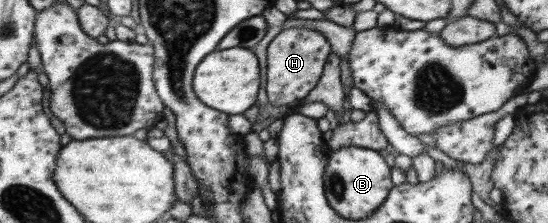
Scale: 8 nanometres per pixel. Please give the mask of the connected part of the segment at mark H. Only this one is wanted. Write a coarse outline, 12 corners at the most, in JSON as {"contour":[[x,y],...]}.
{"contour":[[282,29],[267,47],[273,107],[296,107],[332,49],[319,30]]}

